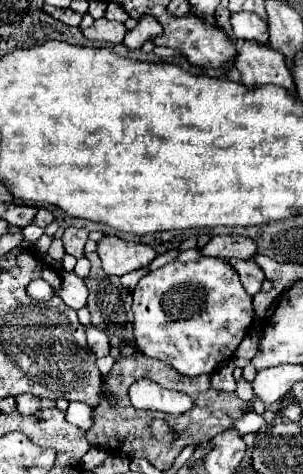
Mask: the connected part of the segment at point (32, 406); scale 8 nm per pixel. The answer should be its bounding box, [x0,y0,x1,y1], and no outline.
[16,396,56,414]

